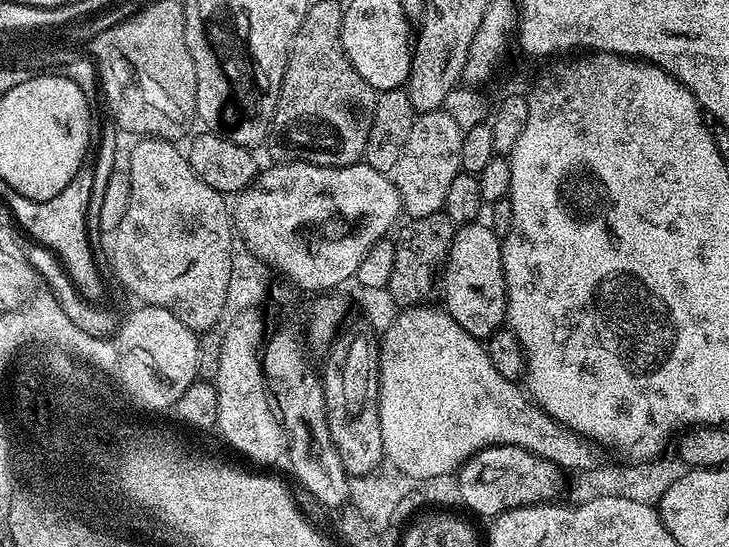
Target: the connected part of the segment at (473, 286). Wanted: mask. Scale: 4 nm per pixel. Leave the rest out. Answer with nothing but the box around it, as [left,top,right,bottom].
[439,222,506,341]

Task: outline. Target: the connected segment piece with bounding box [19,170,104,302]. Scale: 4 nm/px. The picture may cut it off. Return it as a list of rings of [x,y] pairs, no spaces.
[[[81,170],[54,198],[40,200],[40,224],[23,224],[19,231],[29,241],[52,251],[76,287],[78,294],[89,302],[100,302],[104,296],[104,280],[92,257],[94,245],[88,241],[88,206],[90,186],[94,186],[91,171]]]

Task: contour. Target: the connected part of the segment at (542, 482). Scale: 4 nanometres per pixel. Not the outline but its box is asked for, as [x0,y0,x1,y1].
[455,444,564,518]

